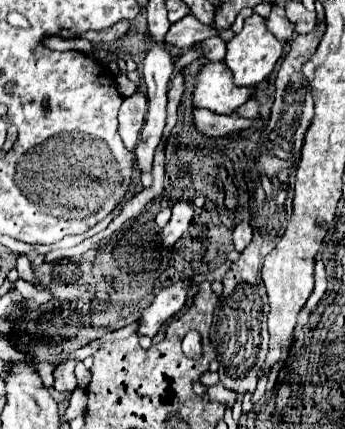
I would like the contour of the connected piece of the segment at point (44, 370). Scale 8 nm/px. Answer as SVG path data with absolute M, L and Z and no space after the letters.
M39 362L35 363L34 369L41 377L44 386L50 387L54 384L54 377L53 372L54 369L59 365L60 363L57 363L57 365L53 365L53 363L47 363L47 362Z

